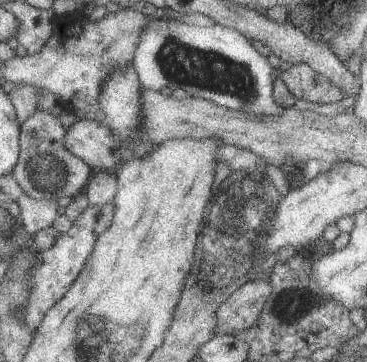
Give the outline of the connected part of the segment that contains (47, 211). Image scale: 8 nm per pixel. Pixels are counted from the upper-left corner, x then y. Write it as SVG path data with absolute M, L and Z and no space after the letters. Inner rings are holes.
M23 194L16 198L16 203L20 208L23 230L30 237L35 235L41 228L51 226L53 220L58 216L58 206L55 198L35 200Z

